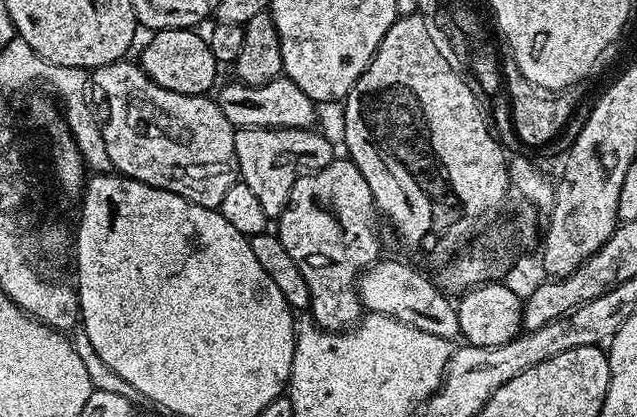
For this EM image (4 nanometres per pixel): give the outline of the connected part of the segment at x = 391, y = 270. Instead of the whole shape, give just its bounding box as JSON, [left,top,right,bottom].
[359,258,459,341]

